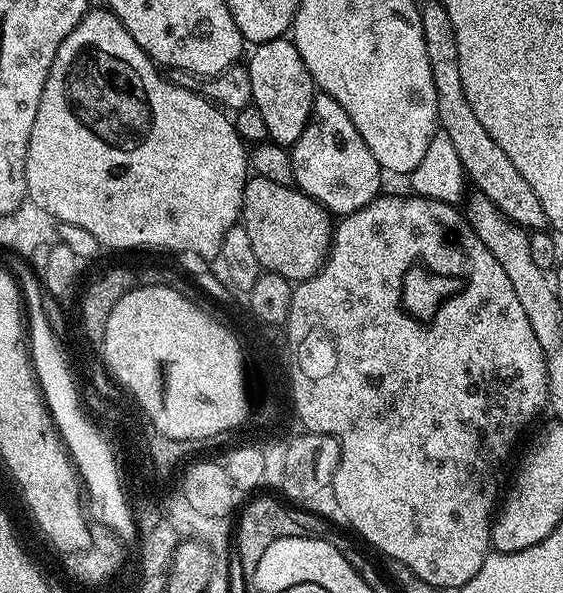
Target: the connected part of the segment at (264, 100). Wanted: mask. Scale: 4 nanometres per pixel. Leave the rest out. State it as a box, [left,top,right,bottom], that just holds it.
[246,37,316,147]

